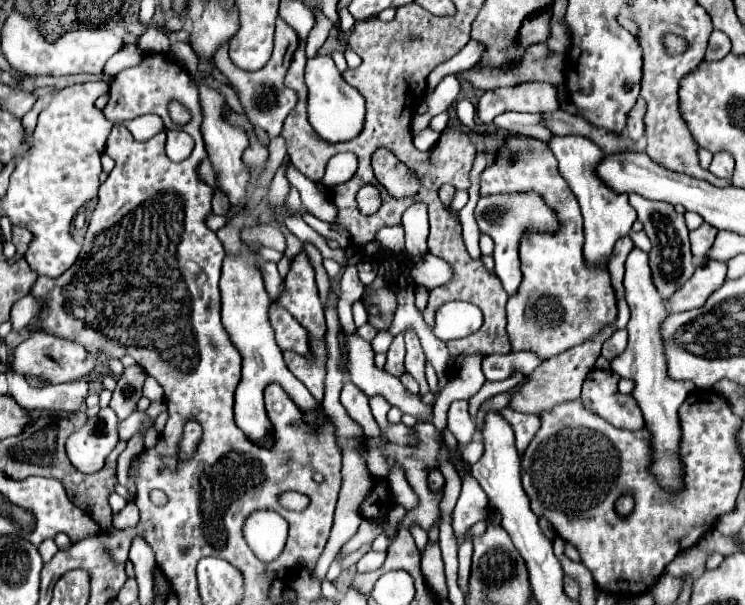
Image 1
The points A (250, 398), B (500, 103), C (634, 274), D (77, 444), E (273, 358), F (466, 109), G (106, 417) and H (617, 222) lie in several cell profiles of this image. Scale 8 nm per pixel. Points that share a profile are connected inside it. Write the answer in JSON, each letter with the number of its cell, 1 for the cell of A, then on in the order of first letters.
{"A":1,"B":2,"C":3,"D":4,"E":1,"F":5,"G":4,"H":6}

